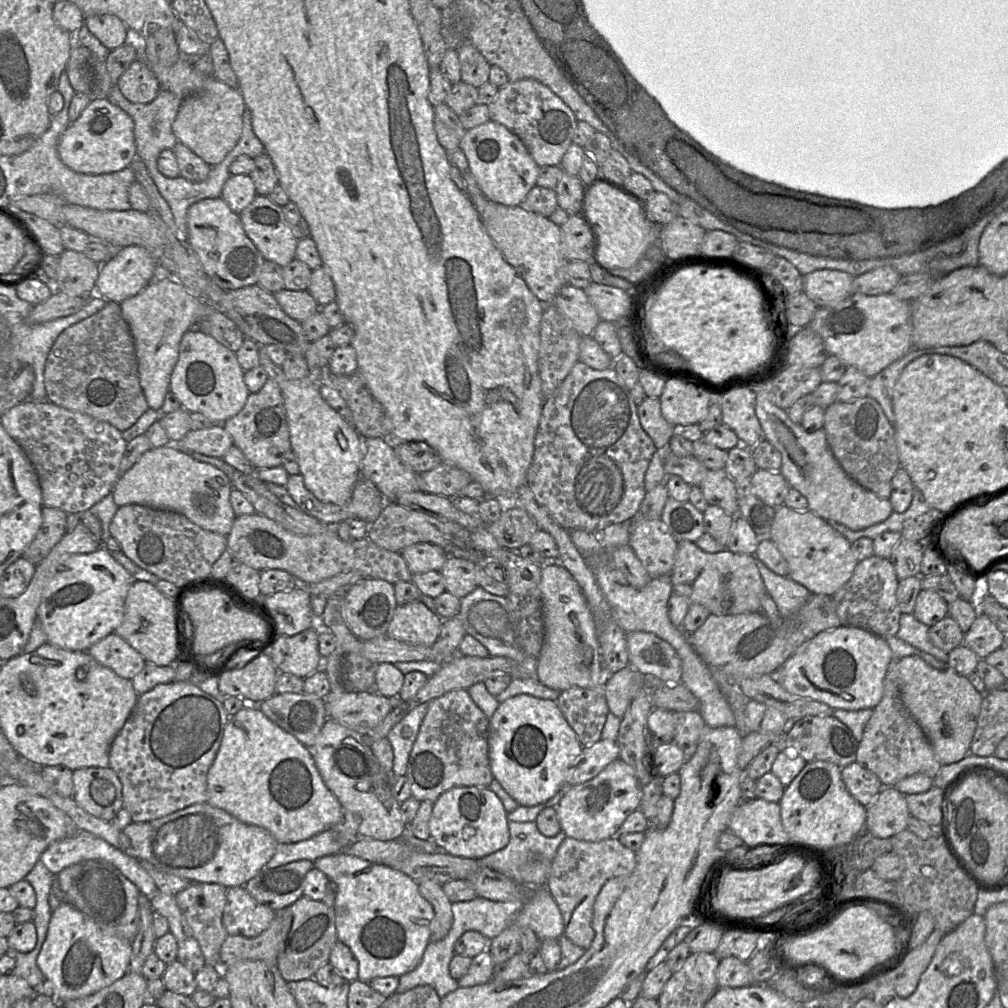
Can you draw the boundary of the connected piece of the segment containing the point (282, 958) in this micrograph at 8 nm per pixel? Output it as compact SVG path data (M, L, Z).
M302 896L290 908L290 928L277 959L277 967L286 982L314 978L316 972L329 963L330 953L339 942L334 908L322 901Z

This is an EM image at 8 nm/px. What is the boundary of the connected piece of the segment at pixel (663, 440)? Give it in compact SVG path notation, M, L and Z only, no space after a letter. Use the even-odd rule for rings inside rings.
M647 397L637 406L639 421L658 450L665 450L674 435L674 426L661 413L659 398Z

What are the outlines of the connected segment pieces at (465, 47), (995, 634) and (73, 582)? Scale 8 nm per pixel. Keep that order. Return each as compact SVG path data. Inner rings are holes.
M462 44L457 52L461 68L461 81L476 88L480 88L489 81L492 65L472 44Z
M978 615L964 634L962 645L971 649L980 659L1004 646L1007 635L1001 632L990 618Z
M104 546L99 547L96 551L87 554L75 554L65 558L64 561L58 566L57 572L47 584L37 608L37 619L40 621L41 626L47 636L47 643L60 647L62 649L71 651L87 651L94 643L113 633L120 625L123 614L124 605L127 593L133 581L140 581L133 579L131 574L119 564L112 556L112 553Z

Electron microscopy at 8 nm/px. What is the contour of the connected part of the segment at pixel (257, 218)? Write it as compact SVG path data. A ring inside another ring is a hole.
M257 194L239 215L246 235L265 260L285 267L296 258L298 239L286 221L283 207Z

